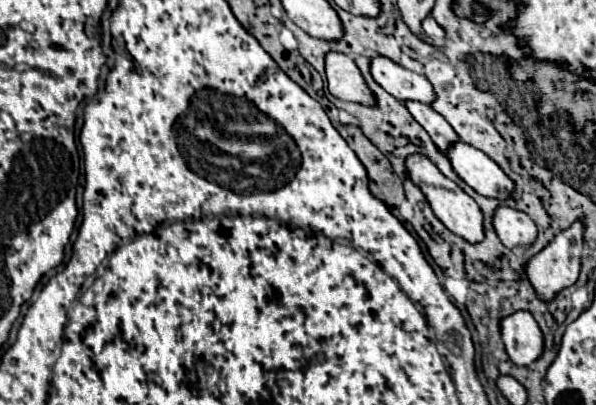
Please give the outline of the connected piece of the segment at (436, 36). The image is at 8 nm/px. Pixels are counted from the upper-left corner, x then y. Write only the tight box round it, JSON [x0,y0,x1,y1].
[423,16,445,46]

